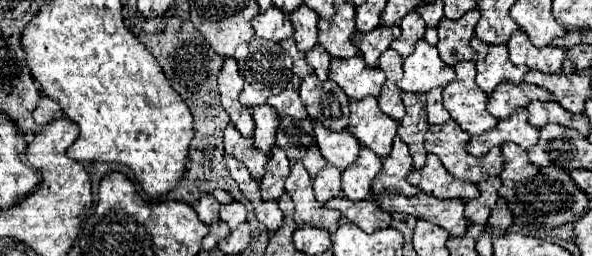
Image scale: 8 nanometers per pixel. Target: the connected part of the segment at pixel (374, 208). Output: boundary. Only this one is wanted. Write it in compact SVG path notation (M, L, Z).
M339 196L339 198L327 200L325 206L339 210L347 220L351 220L355 226L359 226L369 234L381 228L389 228L393 222L391 212L385 212L375 200L361 200L353 204L351 200L345 200L343 196Z

